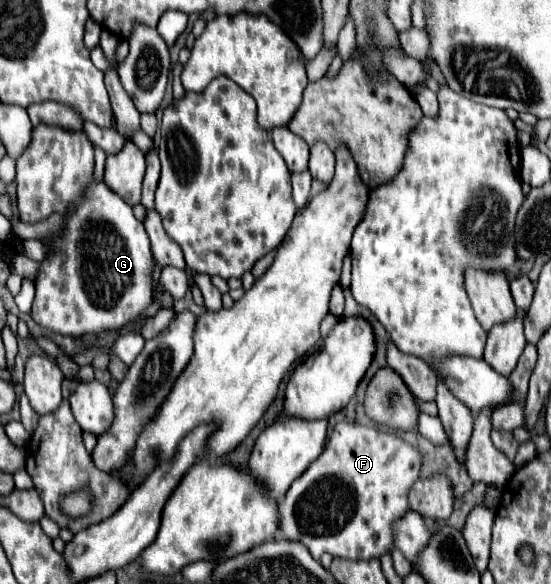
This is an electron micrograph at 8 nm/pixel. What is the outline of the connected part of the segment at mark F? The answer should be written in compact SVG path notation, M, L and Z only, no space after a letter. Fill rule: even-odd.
M338 422L330 440L326 442L326 448L322 452L322 456L290 486L286 498L280 502L280 534L290 538L290 540L300 540L310 554L320 560L320 556L324 552L332 554L334 558L348 558L348 560L372 560L372 558L382 558L384 554L388 554L394 548L394 522L400 520L406 512L408 512L408 490L410 486L420 478L420 470L422 470L422 454L408 444L406 440L388 434L388 432L380 432L376 428L368 428L368 426L358 426L358 424L350 424L350 422Z

